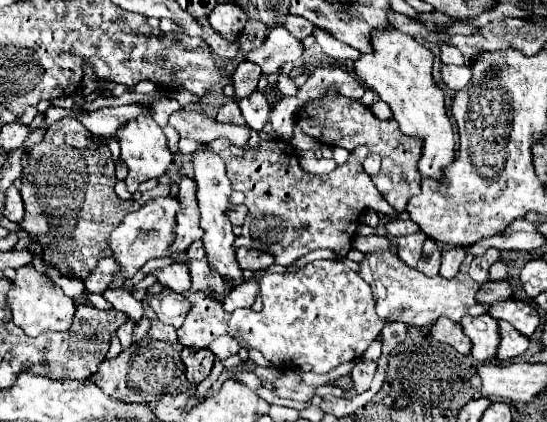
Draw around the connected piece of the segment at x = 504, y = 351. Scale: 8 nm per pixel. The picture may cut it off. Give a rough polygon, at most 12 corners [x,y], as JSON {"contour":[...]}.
{"contour":[[499,321],[499,361],[525,353],[529,337]]}

